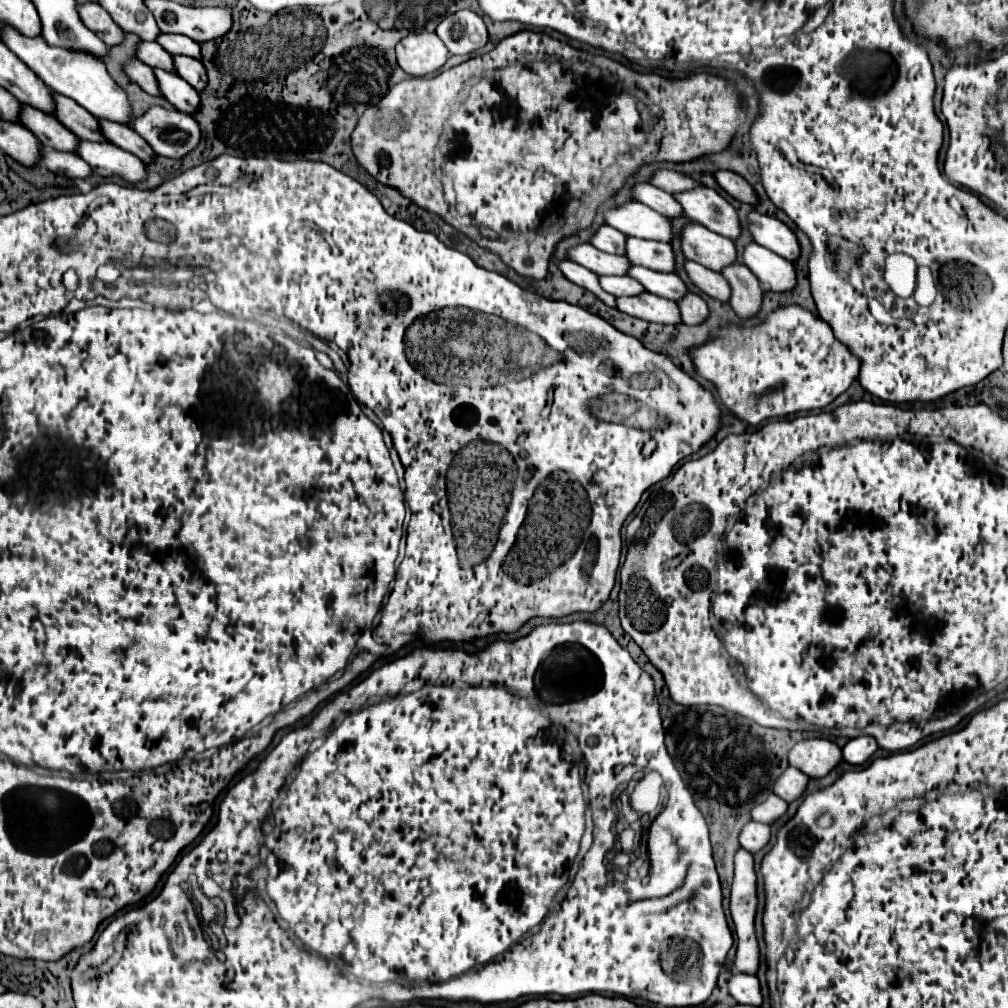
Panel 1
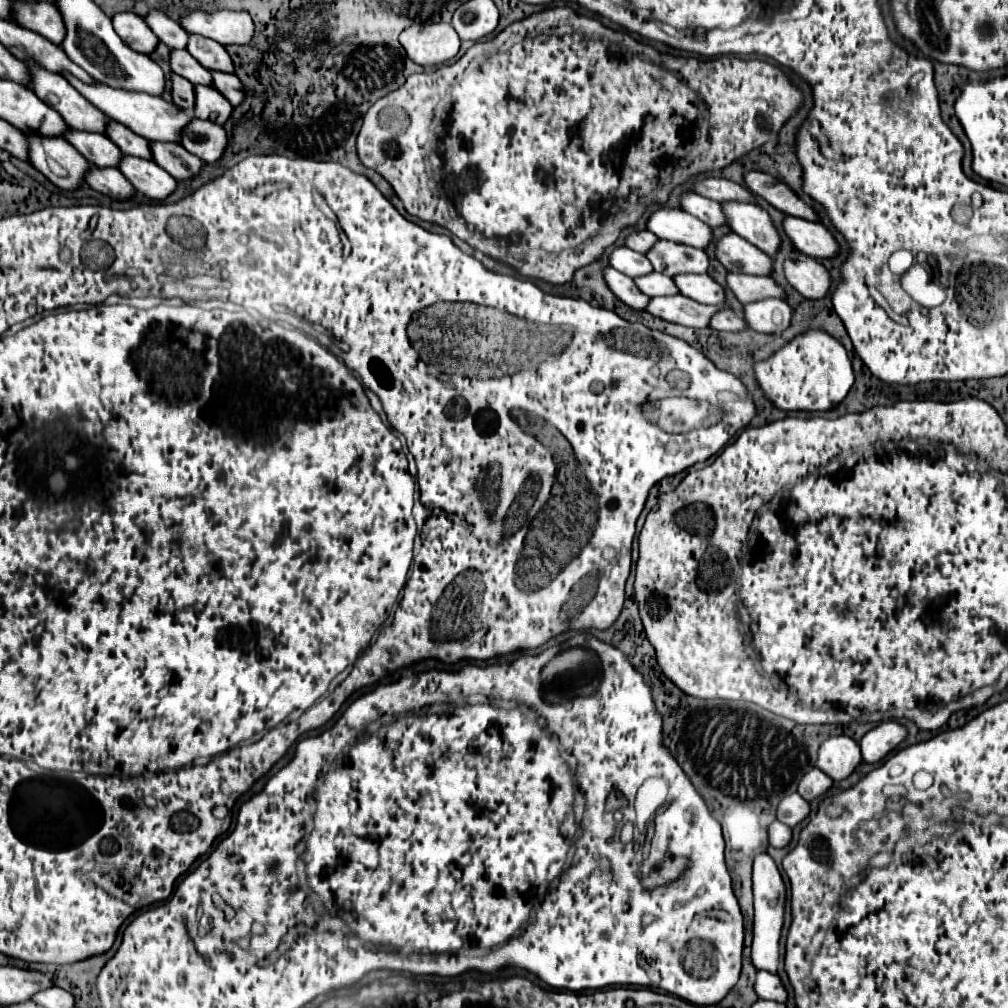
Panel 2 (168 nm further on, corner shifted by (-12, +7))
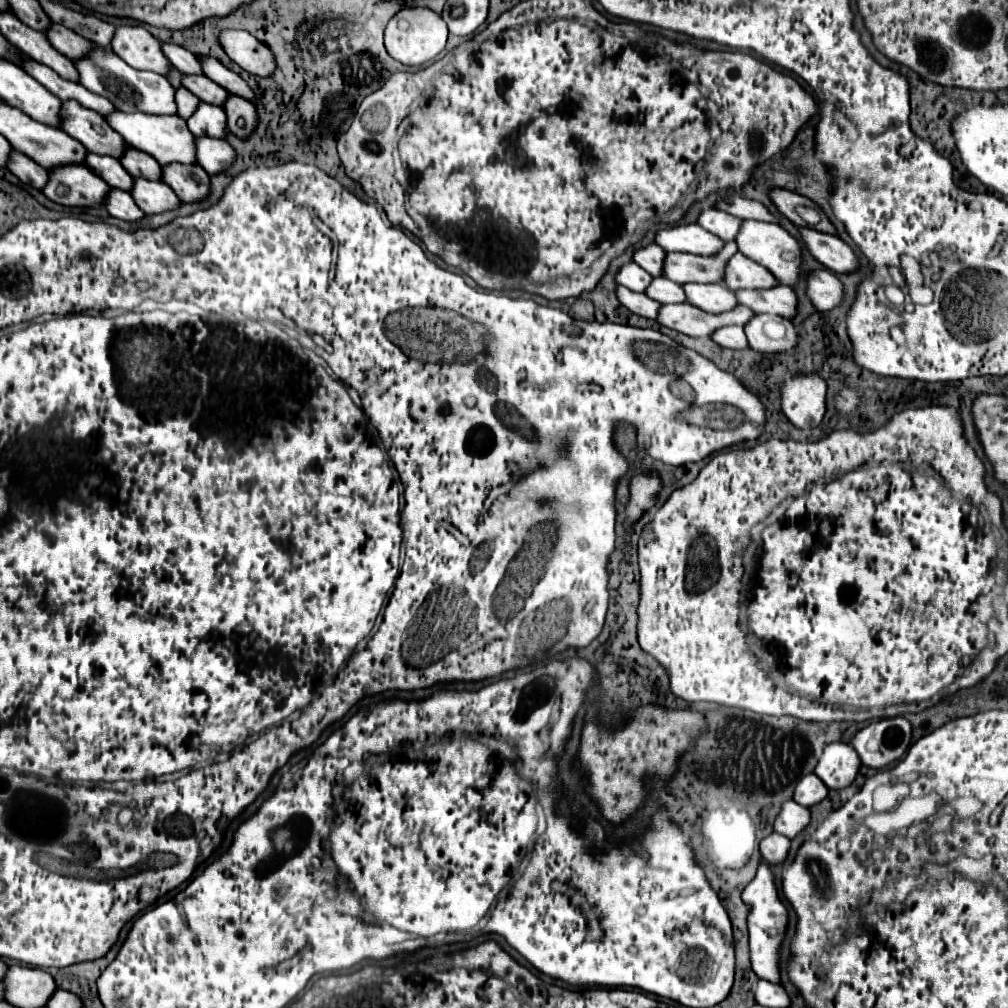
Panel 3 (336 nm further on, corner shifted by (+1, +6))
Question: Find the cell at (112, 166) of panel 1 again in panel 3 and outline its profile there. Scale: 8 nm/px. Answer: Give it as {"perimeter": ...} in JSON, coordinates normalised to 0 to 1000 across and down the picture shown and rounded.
{"perimeter":[[[145,177],[133,179],[129,192],[145,212],[161,212],[179,204],[179,196],[175,196],[173,188],[163,181],[149,181]]]}

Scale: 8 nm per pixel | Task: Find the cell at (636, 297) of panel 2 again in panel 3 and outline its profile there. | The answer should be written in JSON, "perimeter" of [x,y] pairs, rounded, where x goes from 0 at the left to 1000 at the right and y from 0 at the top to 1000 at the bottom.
{"perimeter":[[[613,284],[611,292],[613,292],[613,298],[615,298],[625,310],[629,310],[629,312],[633,312],[633,313],[639,313],[639,315],[645,315],[645,317],[651,317],[651,312],[655,310],[655,304],[657,304],[655,300],[643,296],[641,292],[627,290],[627,288],[619,286],[619,284]]]}

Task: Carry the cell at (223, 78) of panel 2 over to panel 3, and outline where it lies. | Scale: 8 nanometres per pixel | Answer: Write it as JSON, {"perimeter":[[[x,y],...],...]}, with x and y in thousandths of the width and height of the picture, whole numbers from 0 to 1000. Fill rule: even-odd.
{"perimeter":[[[228,93],[228,97],[222,103],[222,109],[224,109],[224,115],[226,115],[226,129],[230,133],[234,133],[236,137],[246,137],[246,133],[250,133],[250,129],[254,127],[254,107],[252,107],[252,103],[242,99],[242,97]],[[238,117],[242,117],[242,121],[244,121],[242,129],[236,127]]]}

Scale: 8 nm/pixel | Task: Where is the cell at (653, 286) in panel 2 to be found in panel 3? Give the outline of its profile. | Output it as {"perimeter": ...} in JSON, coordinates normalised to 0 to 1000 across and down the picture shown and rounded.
{"perimeter":[[[659,274],[655,276],[649,276],[647,282],[643,284],[641,292],[657,302],[675,302],[675,300],[681,300],[681,292],[679,292],[679,286]]]}

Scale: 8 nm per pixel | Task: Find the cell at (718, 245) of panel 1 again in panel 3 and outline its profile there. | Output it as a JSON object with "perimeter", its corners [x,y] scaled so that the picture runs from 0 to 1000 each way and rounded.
{"perimeter":[[[730,250],[722,264],[720,264],[720,274],[718,274],[718,280],[722,286],[726,288],[760,288],[760,286],[766,286],[766,284],[772,284],[770,276],[754,262],[750,262],[748,258],[740,256],[738,252]]]}

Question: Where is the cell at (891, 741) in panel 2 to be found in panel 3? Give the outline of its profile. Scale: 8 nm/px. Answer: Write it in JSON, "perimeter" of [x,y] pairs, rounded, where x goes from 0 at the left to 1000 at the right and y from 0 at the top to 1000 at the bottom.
{"perimeter":[[[879,712],[855,722],[845,740],[853,748],[853,754],[861,762],[877,762],[887,754],[893,754],[903,742],[905,720],[899,712]]]}

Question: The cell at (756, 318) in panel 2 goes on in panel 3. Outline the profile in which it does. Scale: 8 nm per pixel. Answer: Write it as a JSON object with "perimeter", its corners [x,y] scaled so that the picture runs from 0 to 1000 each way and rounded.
{"perimeter":[[[750,312],[740,321],[740,333],[746,347],[754,351],[772,351],[782,349],[792,339],[792,329],[784,317],[764,313],[764,312]]]}

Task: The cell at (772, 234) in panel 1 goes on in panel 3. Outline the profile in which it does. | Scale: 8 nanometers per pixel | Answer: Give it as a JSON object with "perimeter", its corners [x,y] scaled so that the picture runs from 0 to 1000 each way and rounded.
{"perimeter":[[[796,226],[796,236],[798,236],[804,252],[812,260],[815,260],[819,266],[823,266],[823,270],[843,272],[843,270],[851,268],[853,260],[851,260],[847,248],[831,234],[823,234],[823,232],[806,228],[806,226]]]}

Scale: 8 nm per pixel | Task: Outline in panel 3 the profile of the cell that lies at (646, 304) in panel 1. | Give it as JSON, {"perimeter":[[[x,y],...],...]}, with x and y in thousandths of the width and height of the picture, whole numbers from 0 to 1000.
{"perimeter":[[[685,300],[659,302],[653,313],[653,321],[677,329],[681,333],[698,335],[698,333],[706,333],[708,327],[712,327],[714,323],[724,323],[724,321],[740,323],[746,312],[748,308],[744,308],[742,304],[730,304],[728,308],[718,312],[700,312],[694,306],[687,304]]]}

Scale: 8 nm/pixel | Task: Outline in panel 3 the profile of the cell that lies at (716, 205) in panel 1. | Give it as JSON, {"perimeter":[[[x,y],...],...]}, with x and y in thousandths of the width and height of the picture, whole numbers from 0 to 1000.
{"perimeter":[[[738,218],[734,232],[730,236],[730,242],[732,242],[732,250],[736,250],[744,258],[756,262],[758,266],[762,266],[774,282],[780,282],[780,284],[792,282],[794,266],[796,266],[794,240],[784,230],[780,230],[776,224],[762,222],[762,220],[750,220],[750,218]]]}

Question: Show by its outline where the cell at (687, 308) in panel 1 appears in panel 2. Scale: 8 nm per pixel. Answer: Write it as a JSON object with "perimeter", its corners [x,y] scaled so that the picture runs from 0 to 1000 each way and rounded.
{"perimeter":[[[713,307],[707,314],[703,324],[711,326],[711,328],[735,328],[739,326],[739,316],[735,316],[733,313],[729,313],[727,307]]]}

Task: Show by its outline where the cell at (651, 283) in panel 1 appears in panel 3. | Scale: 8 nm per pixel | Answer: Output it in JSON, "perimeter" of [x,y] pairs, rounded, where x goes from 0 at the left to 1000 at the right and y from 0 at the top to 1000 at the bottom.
{"perimeter":[[[679,282],[683,300],[704,312],[716,312],[732,304],[728,288],[720,282]]]}

